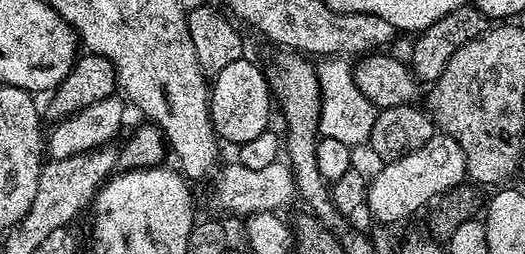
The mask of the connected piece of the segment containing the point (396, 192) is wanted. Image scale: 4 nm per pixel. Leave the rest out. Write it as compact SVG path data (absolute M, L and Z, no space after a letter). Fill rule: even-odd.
M437 133L414 153L385 162L376 176L367 184L366 209L382 223L396 223L408 219L415 211L440 198L446 191L459 188L465 182L468 166L462 153L462 145L454 137Z

